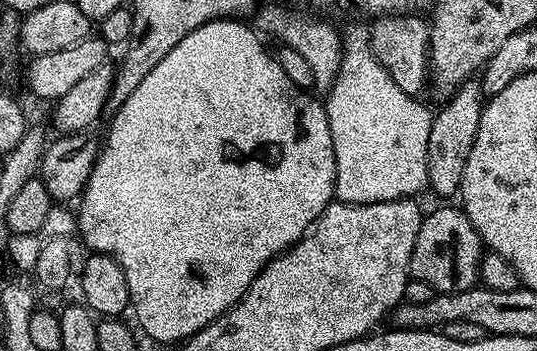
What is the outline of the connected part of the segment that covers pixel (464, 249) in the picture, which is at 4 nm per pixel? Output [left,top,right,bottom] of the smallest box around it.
[410,206,485,293]

